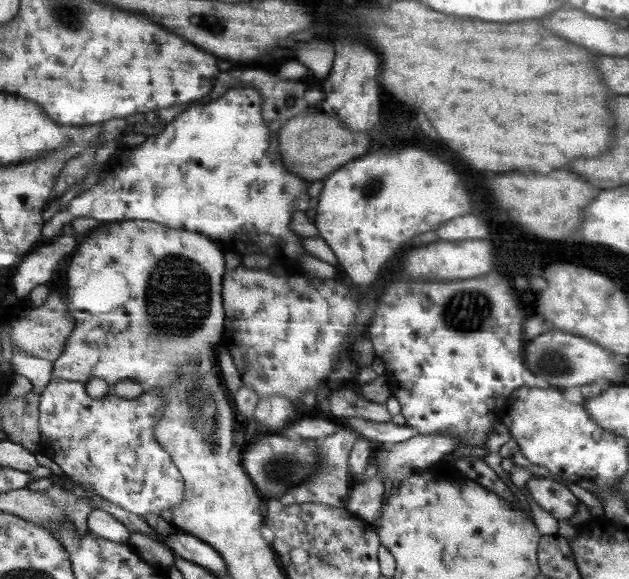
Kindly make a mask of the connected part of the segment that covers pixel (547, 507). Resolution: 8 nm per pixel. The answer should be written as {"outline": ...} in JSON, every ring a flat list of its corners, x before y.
{"outline":[[550,478,528,479,524,485,526,493,544,510,557,520,567,520,574,513,578,501,566,486]]}

